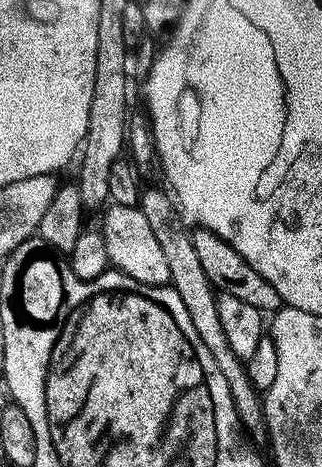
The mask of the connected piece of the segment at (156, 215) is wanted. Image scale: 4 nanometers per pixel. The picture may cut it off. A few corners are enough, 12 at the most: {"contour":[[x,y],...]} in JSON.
{"contour":[[168,190],[140,196],[195,330],[227,377],[250,440],[269,437],[262,392],[232,352],[219,295]]}

